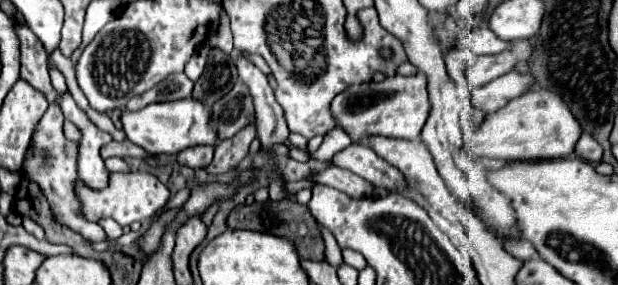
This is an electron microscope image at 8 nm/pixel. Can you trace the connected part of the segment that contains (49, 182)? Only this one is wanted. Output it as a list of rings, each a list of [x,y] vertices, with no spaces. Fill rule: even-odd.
[[[49,105],[49,109],[45,111],[43,119],[37,123],[37,129],[33,133],[31,139],[31,147],[35,149],[35,157],[25,161],[25,173],[35,179],[39,183],[39,187],[43,189],[51,211],[55,215],[57,221],[61,221],[61,225],[67,225],[71,229],[75,229],[77,233],[85,235],[85,239],[89,241],[103,241],[105,233],[101,233],[101,227],[97,223],[87,221],[85,217],[81,217],[81,201],[75,195],[75,185],[77,185],[77,145],[73,141],[67,141],[63,135],[63,113],[61,109],[57,109],[57,105]],[[43,153],[49,155],[49,159],[43,159]]]

